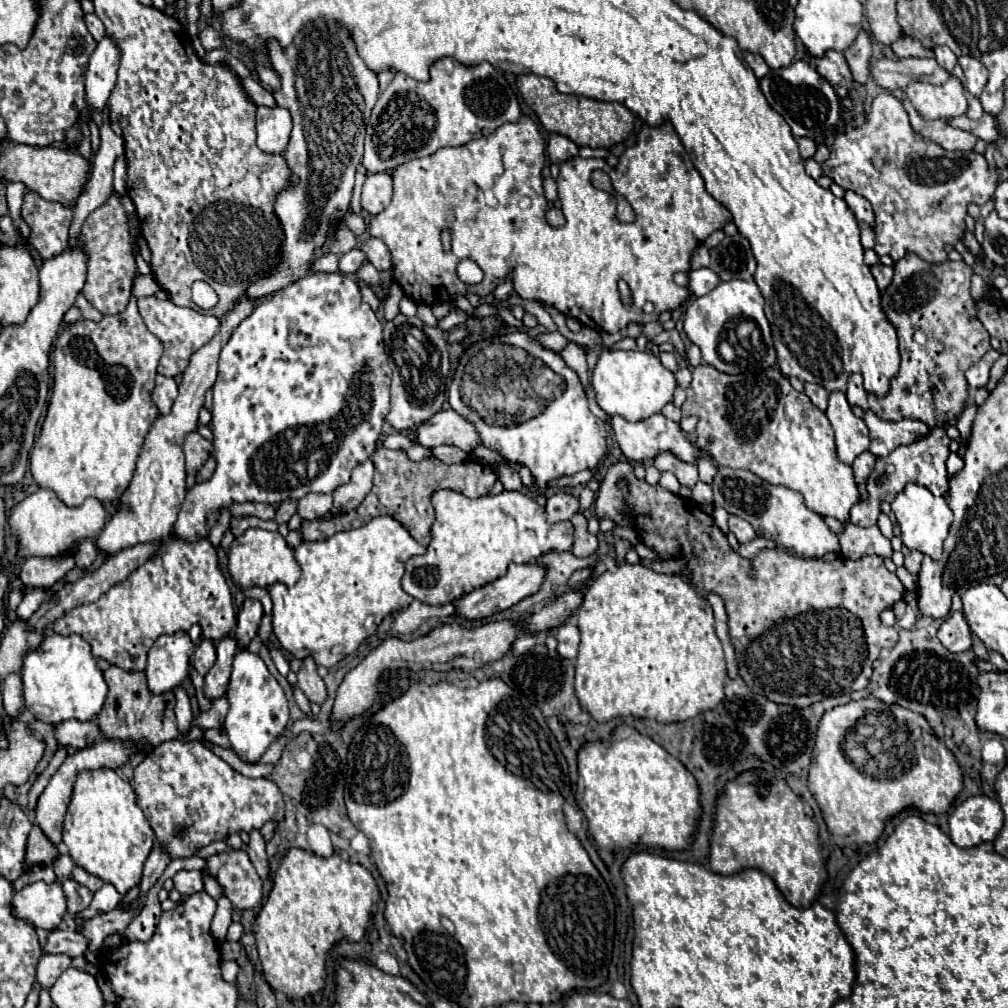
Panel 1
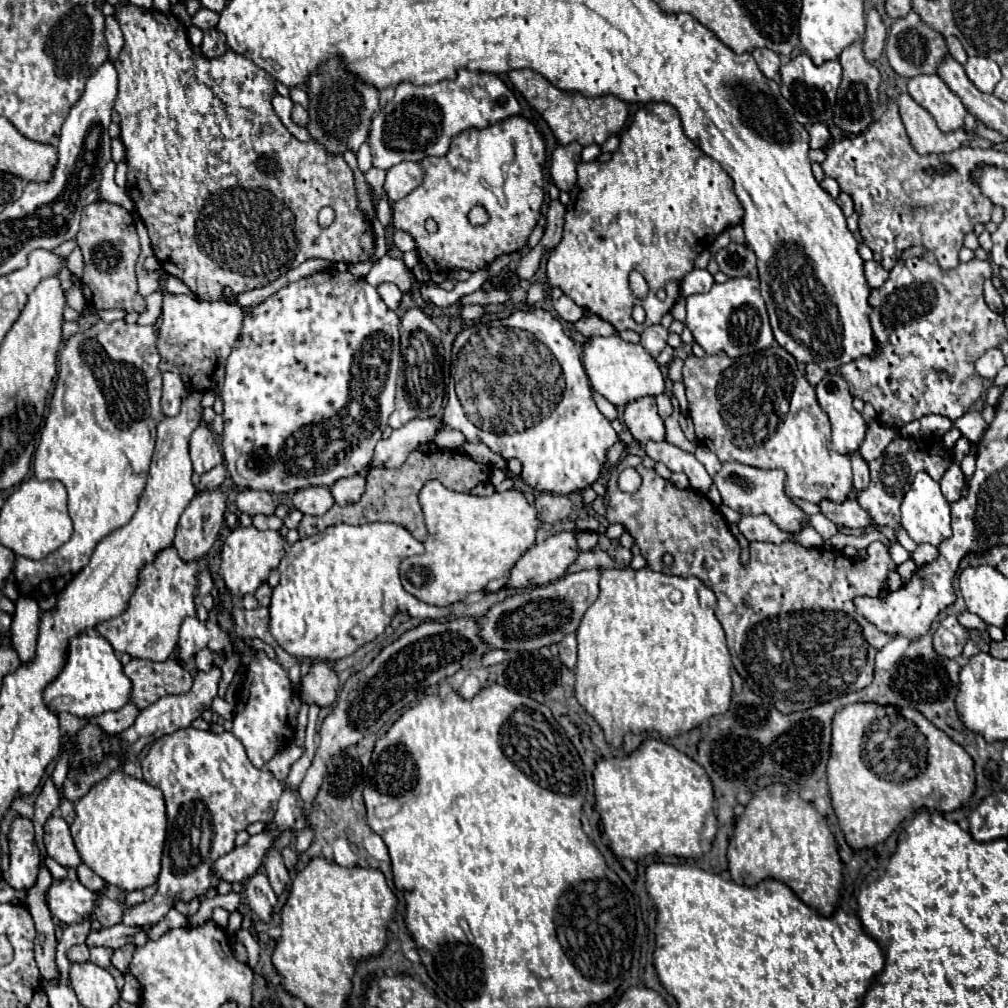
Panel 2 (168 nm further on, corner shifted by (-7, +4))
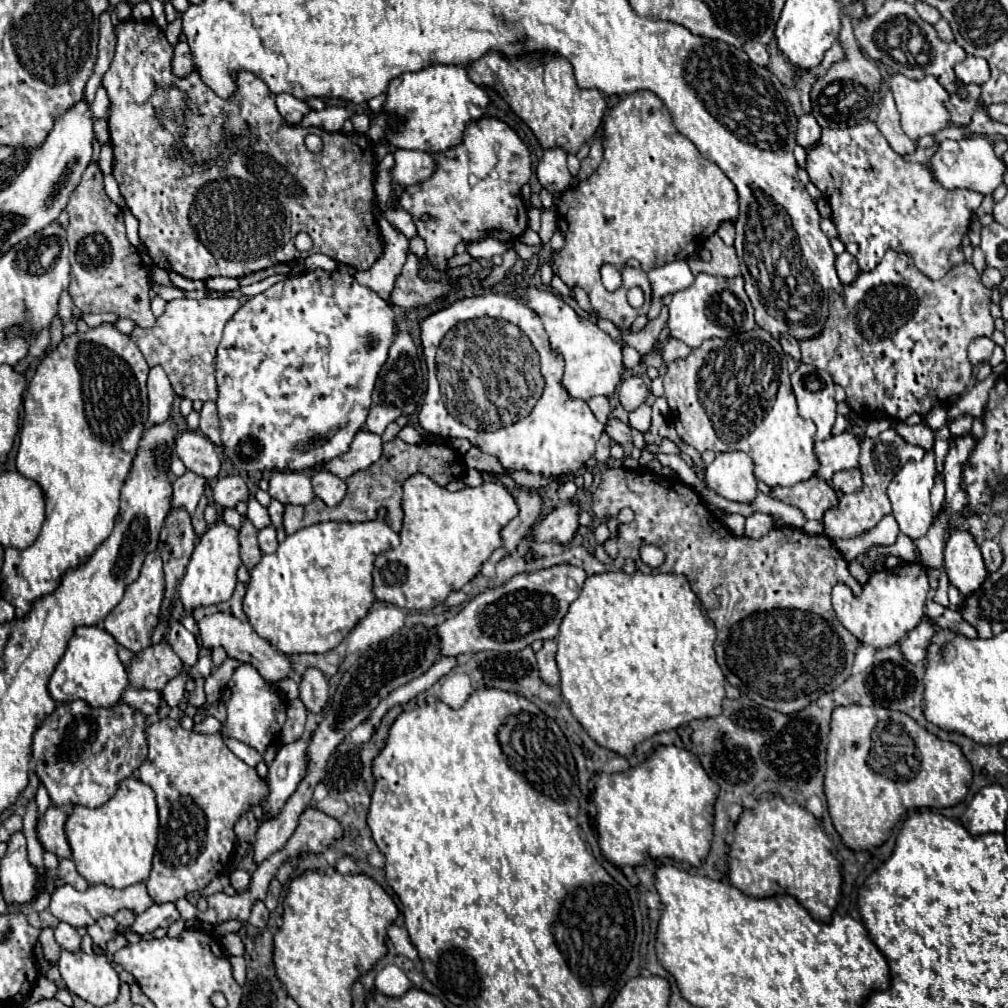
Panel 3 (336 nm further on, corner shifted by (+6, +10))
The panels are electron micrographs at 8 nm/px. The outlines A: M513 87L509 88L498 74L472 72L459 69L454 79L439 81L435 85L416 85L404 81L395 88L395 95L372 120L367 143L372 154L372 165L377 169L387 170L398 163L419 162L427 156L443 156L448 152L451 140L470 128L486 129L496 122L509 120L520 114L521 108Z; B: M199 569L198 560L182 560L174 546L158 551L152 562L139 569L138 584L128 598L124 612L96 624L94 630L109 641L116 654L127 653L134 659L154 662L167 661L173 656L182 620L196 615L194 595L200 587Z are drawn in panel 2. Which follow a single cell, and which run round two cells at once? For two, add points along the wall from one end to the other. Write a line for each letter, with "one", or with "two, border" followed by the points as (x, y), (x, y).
A: one
B: one

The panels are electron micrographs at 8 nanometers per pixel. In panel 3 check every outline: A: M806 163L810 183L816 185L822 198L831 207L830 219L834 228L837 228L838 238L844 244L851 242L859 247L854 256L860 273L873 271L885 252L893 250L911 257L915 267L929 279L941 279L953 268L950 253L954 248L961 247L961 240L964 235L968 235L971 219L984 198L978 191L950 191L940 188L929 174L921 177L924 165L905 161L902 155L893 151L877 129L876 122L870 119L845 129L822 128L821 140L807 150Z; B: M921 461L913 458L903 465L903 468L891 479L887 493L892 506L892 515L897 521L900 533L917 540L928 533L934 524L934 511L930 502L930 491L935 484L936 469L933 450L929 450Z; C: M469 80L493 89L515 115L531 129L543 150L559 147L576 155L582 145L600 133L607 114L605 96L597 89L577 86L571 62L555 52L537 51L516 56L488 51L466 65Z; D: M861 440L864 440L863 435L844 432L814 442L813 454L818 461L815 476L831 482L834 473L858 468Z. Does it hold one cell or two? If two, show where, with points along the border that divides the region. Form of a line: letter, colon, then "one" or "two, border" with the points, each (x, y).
A: one
B: one
C: one
D: one

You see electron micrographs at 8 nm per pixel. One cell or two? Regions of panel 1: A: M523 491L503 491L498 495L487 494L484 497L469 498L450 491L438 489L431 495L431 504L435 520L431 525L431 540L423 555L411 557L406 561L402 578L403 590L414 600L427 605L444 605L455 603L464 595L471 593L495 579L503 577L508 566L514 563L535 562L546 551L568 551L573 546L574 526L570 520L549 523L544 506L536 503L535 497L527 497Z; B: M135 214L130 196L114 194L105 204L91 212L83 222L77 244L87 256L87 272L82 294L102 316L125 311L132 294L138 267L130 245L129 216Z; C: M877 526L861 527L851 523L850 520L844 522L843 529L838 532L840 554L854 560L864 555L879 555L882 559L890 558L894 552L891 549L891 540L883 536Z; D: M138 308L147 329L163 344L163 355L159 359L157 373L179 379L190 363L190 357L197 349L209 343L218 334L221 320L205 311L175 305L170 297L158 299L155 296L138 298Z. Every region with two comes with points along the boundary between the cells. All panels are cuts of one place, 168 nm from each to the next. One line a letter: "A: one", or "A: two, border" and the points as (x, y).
A: one
B: one
C: one
D: one

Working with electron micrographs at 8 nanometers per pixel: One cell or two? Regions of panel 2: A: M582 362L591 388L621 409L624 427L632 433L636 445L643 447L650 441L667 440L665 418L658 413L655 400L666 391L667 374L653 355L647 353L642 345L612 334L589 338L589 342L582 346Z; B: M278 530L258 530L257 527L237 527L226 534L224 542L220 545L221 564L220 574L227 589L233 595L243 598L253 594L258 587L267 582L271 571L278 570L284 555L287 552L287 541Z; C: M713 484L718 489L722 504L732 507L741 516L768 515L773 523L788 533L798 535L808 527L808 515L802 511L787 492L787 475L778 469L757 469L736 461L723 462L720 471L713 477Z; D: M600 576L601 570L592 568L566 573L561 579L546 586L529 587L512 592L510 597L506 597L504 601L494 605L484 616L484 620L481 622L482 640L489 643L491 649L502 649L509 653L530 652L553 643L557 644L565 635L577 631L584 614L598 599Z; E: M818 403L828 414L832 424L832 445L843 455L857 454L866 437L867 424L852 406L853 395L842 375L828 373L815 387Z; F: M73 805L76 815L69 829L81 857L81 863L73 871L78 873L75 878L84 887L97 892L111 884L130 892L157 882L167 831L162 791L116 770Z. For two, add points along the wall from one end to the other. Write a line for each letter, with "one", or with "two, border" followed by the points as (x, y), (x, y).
A: two, border (654, 398), (652, 396), (638, 398), (628, 402), (621, 409)
B: one
C: one
D: one
E: one
F: two, border (81, 863), (84, 862), (107, 883)

